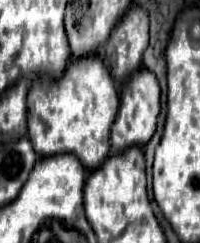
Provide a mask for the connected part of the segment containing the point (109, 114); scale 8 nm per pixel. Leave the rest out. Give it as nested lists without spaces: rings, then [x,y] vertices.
[[[86,57],[68,67],[62,79],[38,79],[28,91],[28,139],[40,157],[72,153],[94,171],[110,153],[110,129],[118,111],[118,89],[100,57]]]

